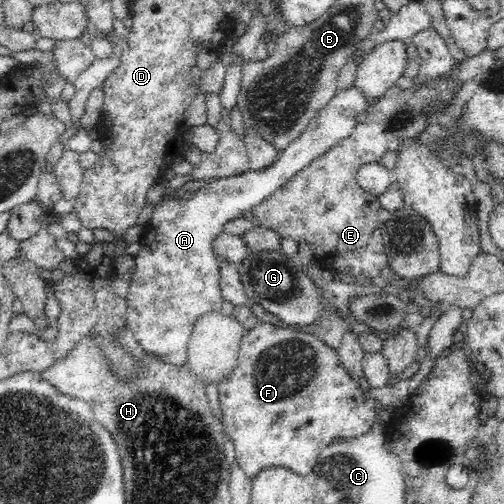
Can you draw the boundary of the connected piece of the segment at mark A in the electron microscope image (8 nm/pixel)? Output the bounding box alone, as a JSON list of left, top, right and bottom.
[125,85,371,366]

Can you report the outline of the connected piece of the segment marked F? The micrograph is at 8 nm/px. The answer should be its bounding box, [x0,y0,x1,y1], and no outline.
[217,322,380,479]

